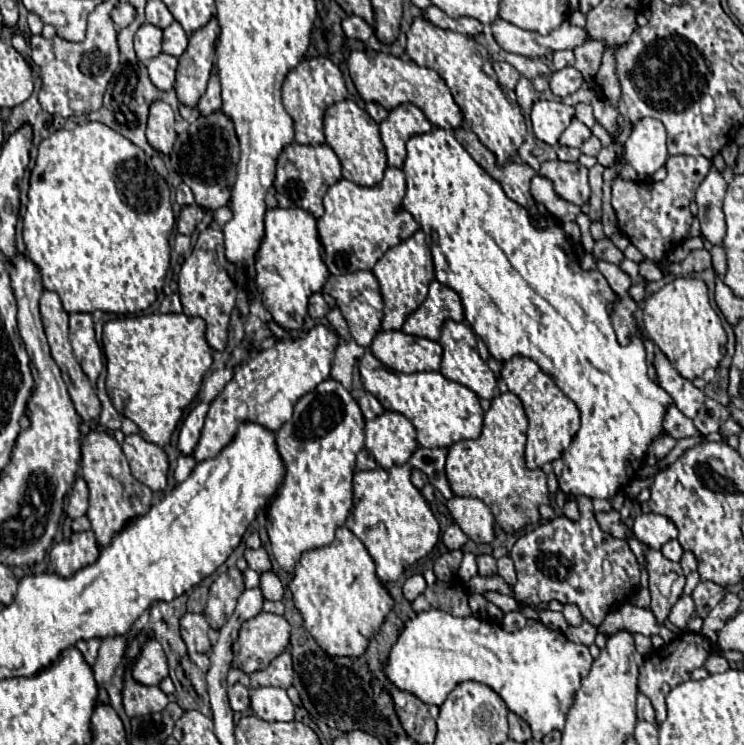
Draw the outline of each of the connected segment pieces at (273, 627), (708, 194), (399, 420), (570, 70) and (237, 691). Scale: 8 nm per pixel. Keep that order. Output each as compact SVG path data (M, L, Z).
M261 612L243 624L239 632L233 666L245 674L253 674L269 666L273 658L283 654L289 646L291 626L283 616Z
M717 168L709 170L707 178L697 188L697 206L699 206L699 222L701 222L701 234L711 244L723 244L725 238L725 218L723 218L723 196L727 190L727 182L721 176Z
M383 412L365 424L365 448L381 468L405 464L419 448L415 426L397 412Z
M567 66L565 70L557 70L551 74L551 90L555 96L569 96L583 84L583 76L573 66Z
M235 684L229 688L229 702L235 712L243 712L249 708L249 688L243 684Z

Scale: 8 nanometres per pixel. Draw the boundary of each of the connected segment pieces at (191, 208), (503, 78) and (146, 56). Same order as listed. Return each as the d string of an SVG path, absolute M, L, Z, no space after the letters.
M196 204L184 206L181 210L181 216L177 220L177 230L181 234L191 234L204 217L204 210Z
M493 62L493 70L497 74L499 84L505 88L511 88L511 90L517 86L517 80L521 78L521 74L507 62Z
M145 22L137 30L137 34L135 34L135 54L143 64L147 64L157 54L161 54L161 38L163 38L161 28L157 28L153 24Z

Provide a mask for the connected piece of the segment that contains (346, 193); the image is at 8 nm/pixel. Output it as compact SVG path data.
M387 168L383 180L369 188L341 178L327 190L323 198L325 214L317 220L317 230L331 274L371 270L389 248L401 244L419 230L419 224L403 208L403 196L405 174L399 168Z

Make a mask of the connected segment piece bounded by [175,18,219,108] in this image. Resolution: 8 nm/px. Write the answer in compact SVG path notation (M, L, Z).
M217 18L209 20L207 26L199 28L189 36L185 54L179 56L175 92L181 104L195 108L199 98L205 94L207 80L215 62L215 42L219 36Z

